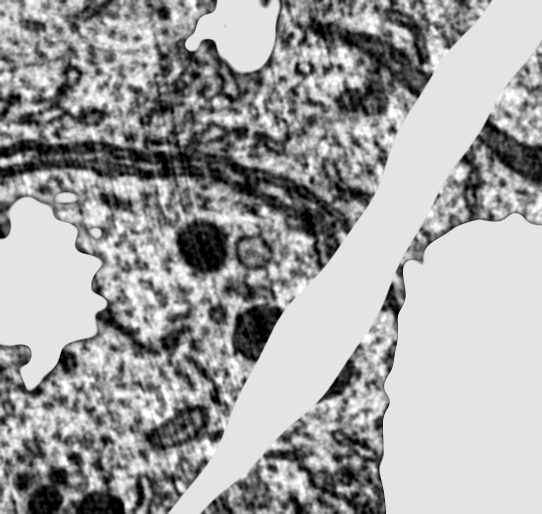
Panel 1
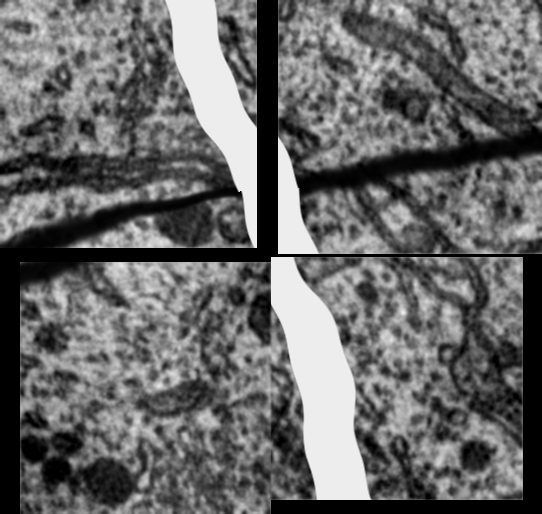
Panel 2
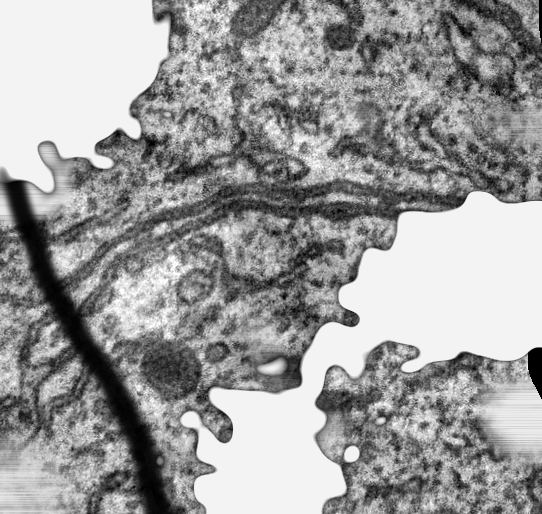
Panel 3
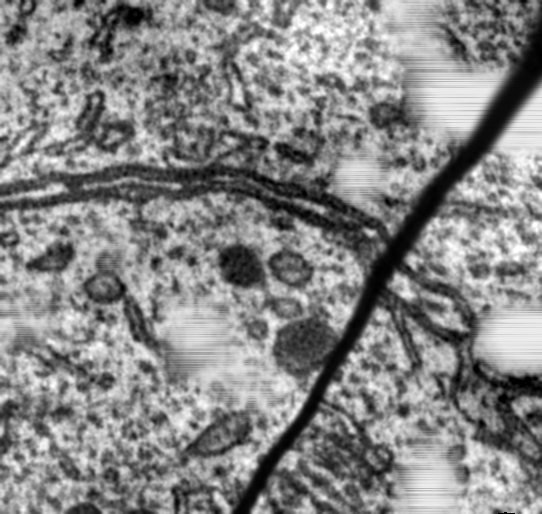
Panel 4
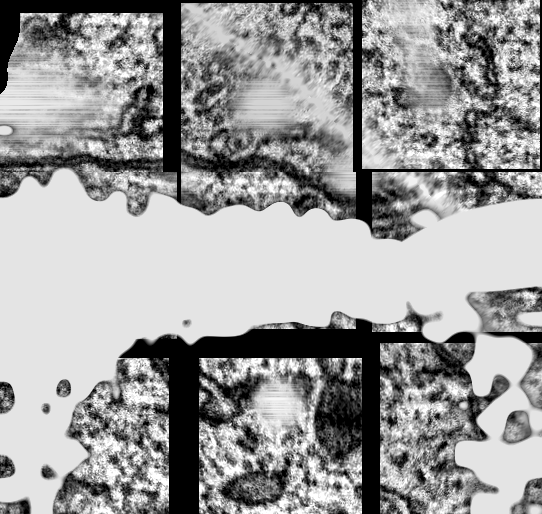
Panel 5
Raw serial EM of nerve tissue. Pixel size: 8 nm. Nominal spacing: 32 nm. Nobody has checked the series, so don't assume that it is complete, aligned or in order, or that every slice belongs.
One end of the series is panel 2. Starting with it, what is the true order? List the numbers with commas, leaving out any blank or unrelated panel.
2, 1, 4, 5, 3

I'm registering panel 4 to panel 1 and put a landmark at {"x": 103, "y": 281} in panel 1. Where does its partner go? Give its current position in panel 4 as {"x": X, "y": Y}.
{"x": 139, "y": 305}

